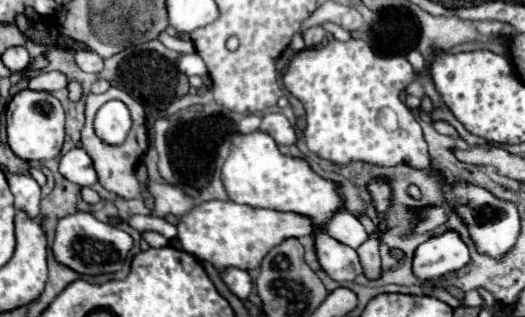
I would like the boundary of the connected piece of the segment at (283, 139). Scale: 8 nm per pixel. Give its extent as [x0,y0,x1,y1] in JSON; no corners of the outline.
[261,112,295,144]

